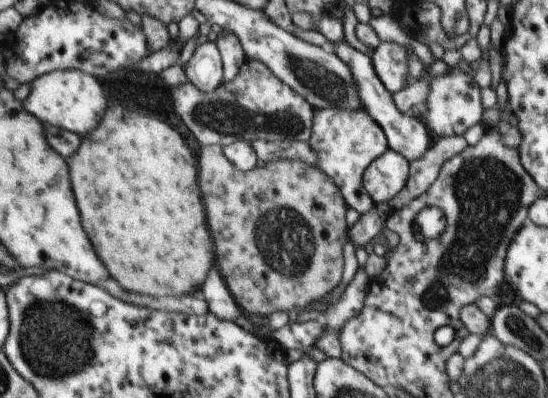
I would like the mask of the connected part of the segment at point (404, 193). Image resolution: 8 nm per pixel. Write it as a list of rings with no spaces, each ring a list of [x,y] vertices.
[[[463,136],[439,137],[419,159],[410,163],[410,174],[406,186],[388,201],[391,211],[403,210],[415,198],[425,193],[437,179],[441,166],[468,146]]]

